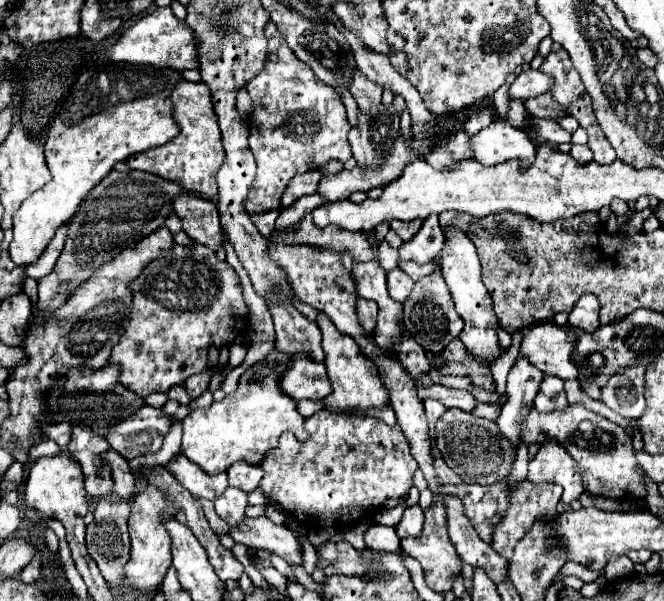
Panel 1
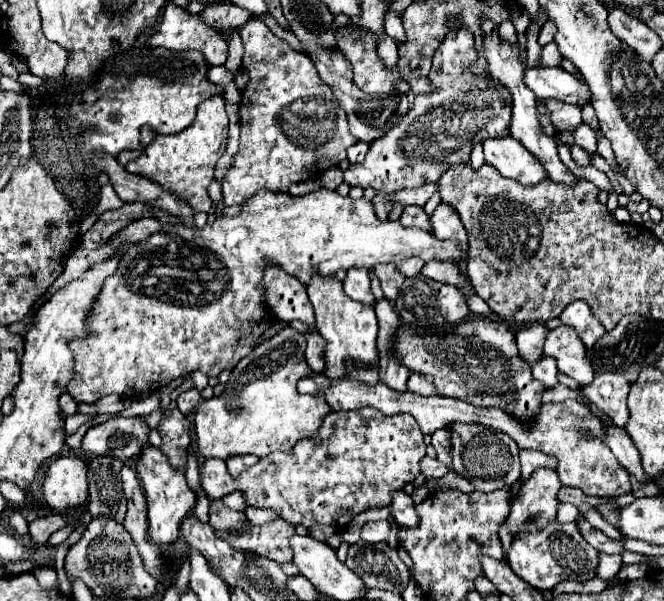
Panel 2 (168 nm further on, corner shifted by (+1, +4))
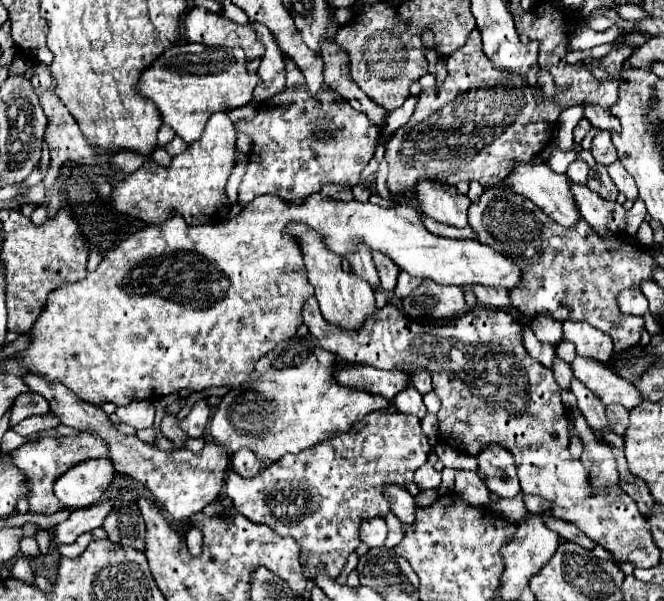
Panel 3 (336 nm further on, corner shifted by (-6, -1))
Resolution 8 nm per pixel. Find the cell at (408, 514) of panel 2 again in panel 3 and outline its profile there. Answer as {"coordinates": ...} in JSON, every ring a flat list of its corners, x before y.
{"coordinates":[[386,486,384,494,386,494,386,498,390,500,392,512,400,518,400,522,404,522,404,524,414,524,416,504,414,504,412,494,410,494,406,488,400,488,400,486]]}

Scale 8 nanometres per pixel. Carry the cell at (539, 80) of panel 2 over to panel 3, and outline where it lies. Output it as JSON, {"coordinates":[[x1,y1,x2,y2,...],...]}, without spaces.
{"coordinates":[[584,104,584,116,590,120,592,126,600,130,618,130,618,118,610,114,610,110,600,108,598,104]]}

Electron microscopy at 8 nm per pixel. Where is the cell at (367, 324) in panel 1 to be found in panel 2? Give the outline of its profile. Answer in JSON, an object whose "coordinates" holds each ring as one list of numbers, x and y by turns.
{"coordinates":[[347,269,347,277,343,281,343,287,345,287,345,293,355,299,355,301,361,301,365,305,373,305,375,299,373,299,373,293,371,293,371,279,369,279,369,269]]}

